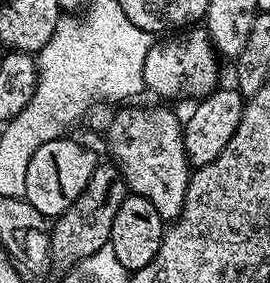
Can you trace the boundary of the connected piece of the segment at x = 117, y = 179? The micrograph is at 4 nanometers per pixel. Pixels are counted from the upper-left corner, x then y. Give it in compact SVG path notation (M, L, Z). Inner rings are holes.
M111 162L97 163L86 190L82 190L82 194L78 194L78 198L73 204L63 214L55 217L54 223L51 225L50 239L53 261L57 265L72 266L76 261L85 260L90 254L109 247L118 206L122 206L122 202L128 195L130 195L128 184L116 169L115 164Z

